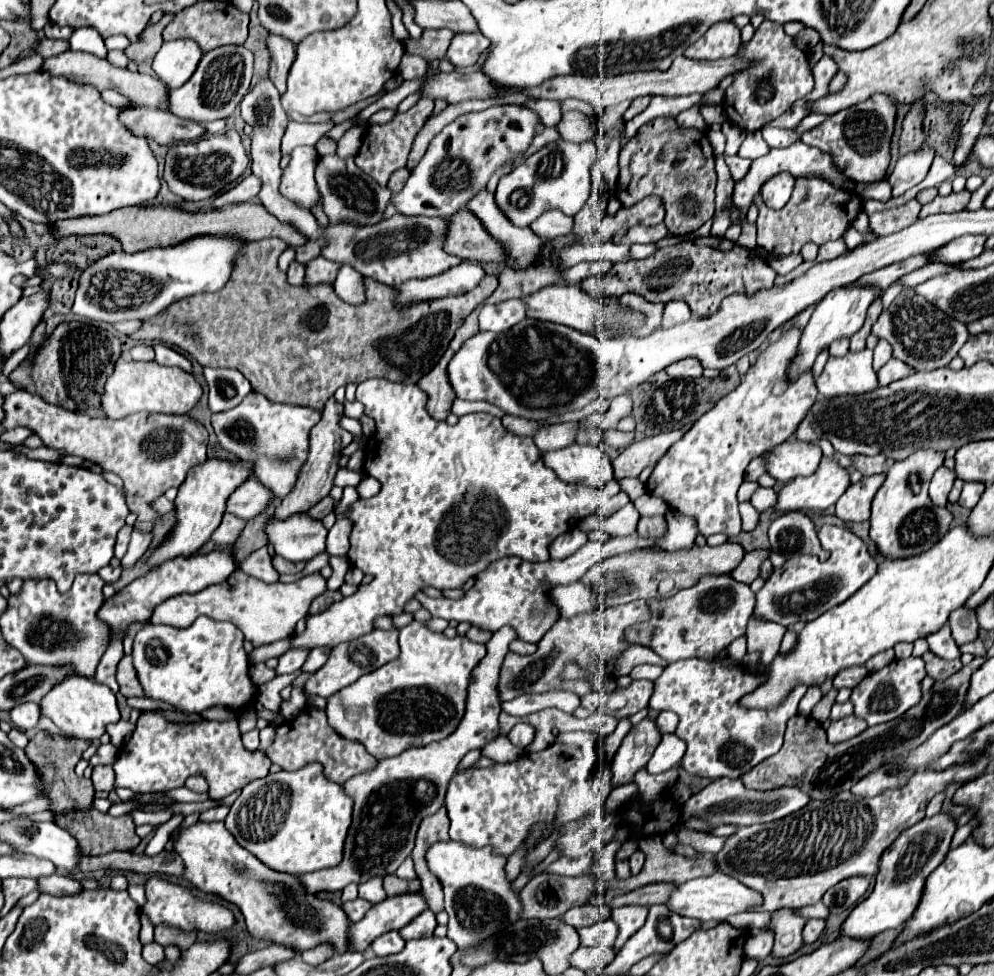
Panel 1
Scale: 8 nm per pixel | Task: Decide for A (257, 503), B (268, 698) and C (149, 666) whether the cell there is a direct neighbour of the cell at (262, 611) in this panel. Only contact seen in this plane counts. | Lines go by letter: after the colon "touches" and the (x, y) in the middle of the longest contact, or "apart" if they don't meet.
A: apart
B: apart
C: touches (197, 618)

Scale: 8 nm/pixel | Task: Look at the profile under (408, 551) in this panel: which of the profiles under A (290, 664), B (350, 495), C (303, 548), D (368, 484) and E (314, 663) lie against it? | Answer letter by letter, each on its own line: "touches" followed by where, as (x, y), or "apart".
A: touches (299, 649)
B: touches (350, 506)
C: apart
D: touches (378, 488)
E: touches (320, 647)

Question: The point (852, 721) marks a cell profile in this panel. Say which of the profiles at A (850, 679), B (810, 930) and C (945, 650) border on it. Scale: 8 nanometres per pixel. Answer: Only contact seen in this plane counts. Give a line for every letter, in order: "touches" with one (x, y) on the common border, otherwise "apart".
A: apart
B: apart
C: apart

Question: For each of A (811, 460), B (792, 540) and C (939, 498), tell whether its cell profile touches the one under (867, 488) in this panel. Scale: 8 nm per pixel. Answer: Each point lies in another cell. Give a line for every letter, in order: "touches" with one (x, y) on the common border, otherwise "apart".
A: apart
B: apart
C: apart

